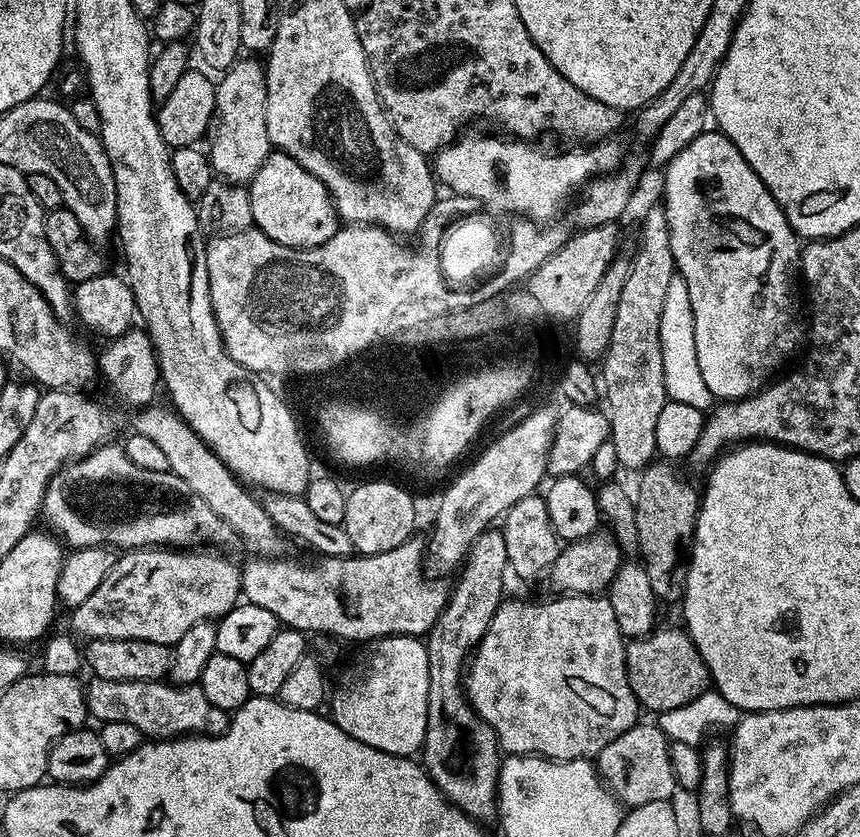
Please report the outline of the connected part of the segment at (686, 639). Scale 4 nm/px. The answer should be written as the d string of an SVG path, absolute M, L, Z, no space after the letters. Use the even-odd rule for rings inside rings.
M660 626L649 632L647 636L629 639L624 653L626 678L630 682L630 690L634 690L634 698L641 709L648 711L649 708L652 714L685 706L710 688L706 662L702 662L702 654L698 654L694 642L683 627Z

